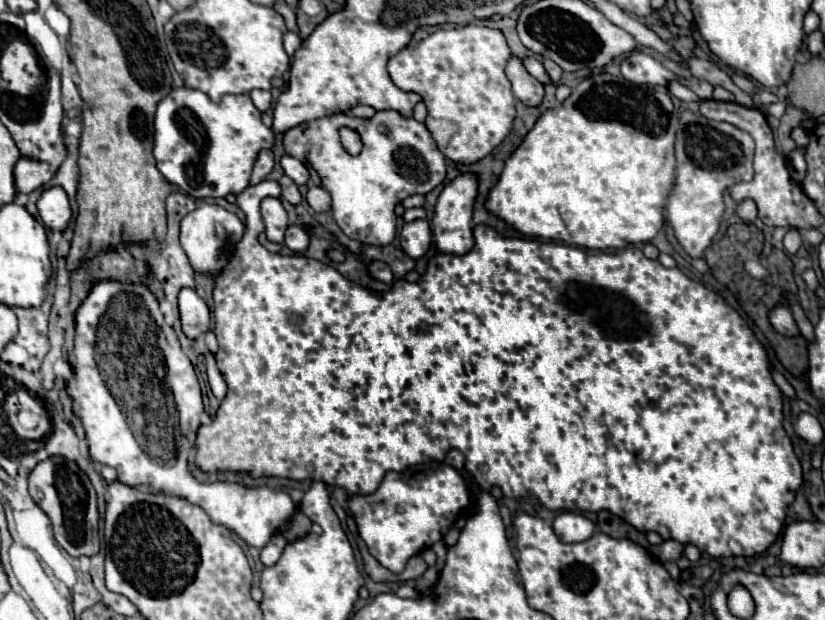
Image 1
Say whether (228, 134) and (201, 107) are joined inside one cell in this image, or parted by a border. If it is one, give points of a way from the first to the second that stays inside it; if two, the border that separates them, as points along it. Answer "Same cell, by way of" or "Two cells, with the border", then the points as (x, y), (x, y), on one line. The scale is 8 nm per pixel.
Same cell, by way of (222, 121)

